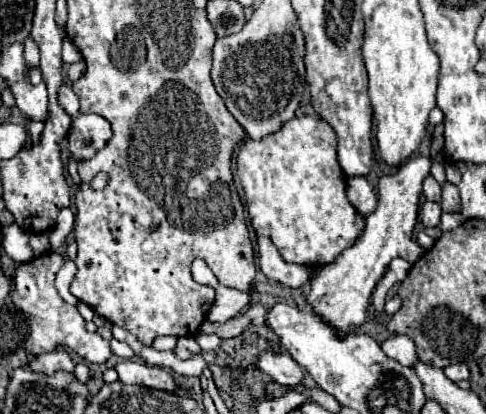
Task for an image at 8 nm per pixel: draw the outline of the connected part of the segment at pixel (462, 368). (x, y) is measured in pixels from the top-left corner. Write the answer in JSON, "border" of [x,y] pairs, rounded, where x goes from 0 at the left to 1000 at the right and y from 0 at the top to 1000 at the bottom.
{"border":[[[930,879],[930,884],[918,884],[918,889],[914,889],[914,903],[918,903],[926,918],[942,923],[942,918],[959,918],[959,913],[967,908],[967,894],[963,894],[959,879]]]}

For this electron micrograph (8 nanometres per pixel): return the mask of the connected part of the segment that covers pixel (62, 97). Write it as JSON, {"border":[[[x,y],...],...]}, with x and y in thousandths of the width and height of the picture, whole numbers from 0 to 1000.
{"border":[[[128,203],[119,213],[119,246],[144,280],[160,275],[160,232],[148,222],[148,213],[140,203]]]}

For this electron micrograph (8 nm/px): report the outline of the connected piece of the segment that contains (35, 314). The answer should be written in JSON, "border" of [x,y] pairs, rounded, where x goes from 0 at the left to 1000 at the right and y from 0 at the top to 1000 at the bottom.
{"border":[[[103,606],[43,638],[27,667],[29,700],[21,720],[49,758],[62,763],[62,816],[49,841],[66,855],[95,855],[123,831],[189,879],[214,879],[230,860],[222,821],[214,821],[202,802],[181,802],[173,792],[173,768],[160,758],[156,739],[136,734],[111,691],[111,667],[128,633],[130,616]]]}

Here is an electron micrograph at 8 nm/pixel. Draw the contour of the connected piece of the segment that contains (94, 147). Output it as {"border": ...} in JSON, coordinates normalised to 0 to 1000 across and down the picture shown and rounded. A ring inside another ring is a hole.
{"border":[[[160,275],[140,319],[140,357],[156,386],[181,386],[230,333],[226,300],[198,275]]]}

